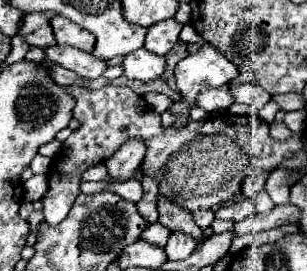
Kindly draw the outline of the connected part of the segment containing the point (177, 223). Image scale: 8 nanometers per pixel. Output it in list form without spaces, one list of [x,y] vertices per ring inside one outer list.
[[[158,197],[158,213],[160,213],[158,221],[164,227],[168,227],[172,233],[176,233],[176,231],[186,233],[186,235],[194,237],[194,241],[198,241],[198,243],[202,243],[206,239],[204,231],[192,221],[192,213],[186,211],[186,209],[176,207],[166,197]]]

